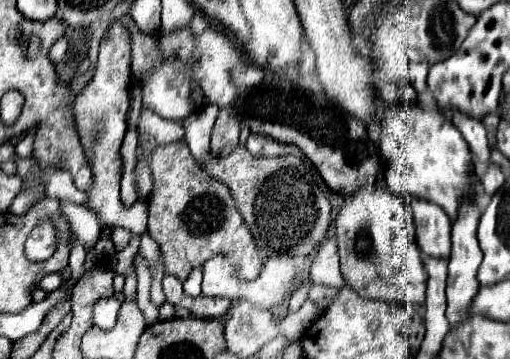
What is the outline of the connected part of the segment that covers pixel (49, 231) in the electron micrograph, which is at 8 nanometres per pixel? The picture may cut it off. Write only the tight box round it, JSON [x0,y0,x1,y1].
[25,220,57,262]

